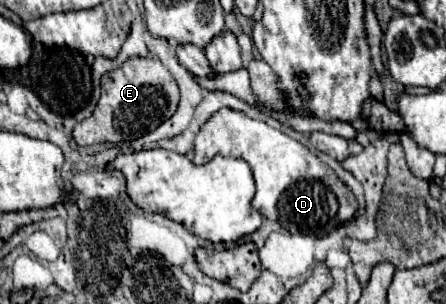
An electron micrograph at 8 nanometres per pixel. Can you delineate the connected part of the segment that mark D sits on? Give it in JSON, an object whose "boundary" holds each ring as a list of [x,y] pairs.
{"boundary":[[[222,108],[216,112],[200,128],[194,146],[196,164],[206,164],[218,154],[248,162],[256,180],[256,196],[252,206],[268,220],[280,222],[280,226],[292,234],[322,238],[356,216],[356,196],[326,164],[320,162],[313,146],[308,148],[266,122],[248,118],[244,112],[232,108]]]}

